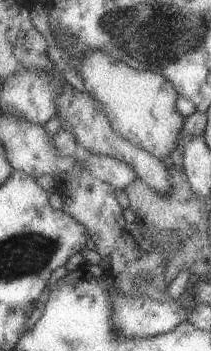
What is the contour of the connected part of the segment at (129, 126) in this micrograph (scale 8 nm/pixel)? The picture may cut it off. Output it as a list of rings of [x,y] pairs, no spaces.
[[[97,50],[85,54],[76,71],[84,83],[84,91],[105,110],[109,125],[116,135],[160,161],[176,148],[184,118],[176,109],[178,96],[170,81],[150,70],[134,69]]]

